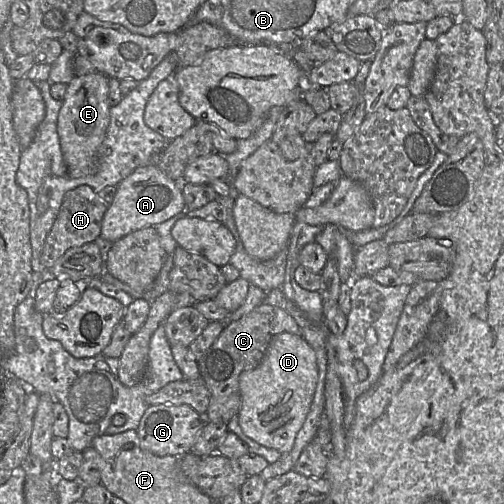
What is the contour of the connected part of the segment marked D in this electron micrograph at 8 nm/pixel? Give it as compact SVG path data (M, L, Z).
M274 335L260 364L239 376L238 423L244 434L281 454L289 452L310 409L318 380L316 353L302 335Z

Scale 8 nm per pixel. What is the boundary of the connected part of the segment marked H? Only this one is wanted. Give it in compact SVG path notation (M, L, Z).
M81 185L66 192L55 222L44 243L40 257L44 268L50 270L68 249L94 242L100 236L102 219L107 207L108 205L88 185Z

